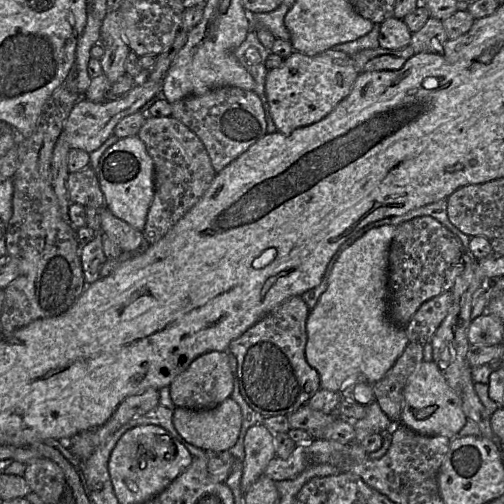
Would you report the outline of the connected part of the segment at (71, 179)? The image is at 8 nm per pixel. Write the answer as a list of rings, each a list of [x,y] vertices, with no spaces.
[[[88,165],[79,171],[70,172],[66,185],[70,202],[96,209],[103,209],[105,206],[97,171],[92,166]]]

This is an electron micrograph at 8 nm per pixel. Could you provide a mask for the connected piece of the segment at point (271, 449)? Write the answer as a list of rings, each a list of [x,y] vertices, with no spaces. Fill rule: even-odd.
[[[262,423],[252,426],[244,440],[245,456],[241,477],[241,492],[245,494],[276,457],[275,434]]]

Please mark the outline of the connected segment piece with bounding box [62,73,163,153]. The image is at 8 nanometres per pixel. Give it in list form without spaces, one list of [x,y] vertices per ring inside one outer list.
[[[144,73],[124,97],[114,101],[91,102],[81,98],[72,108],[67,117],[62,133],[70,148],[84,150],[88,153],[98,149],[113,133],[117,123],[124,117],[139,111],[145,103],[161,92],[163,83],[152,82],[146,79]]]

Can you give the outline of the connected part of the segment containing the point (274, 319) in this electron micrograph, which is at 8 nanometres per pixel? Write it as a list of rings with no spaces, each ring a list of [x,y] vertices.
[[[301,296],[291,297],[229,345],[228,353],[237,360],[240,393],[263,418],[291,415],[321,389],[320,376],[305,357],[309,312]]]

